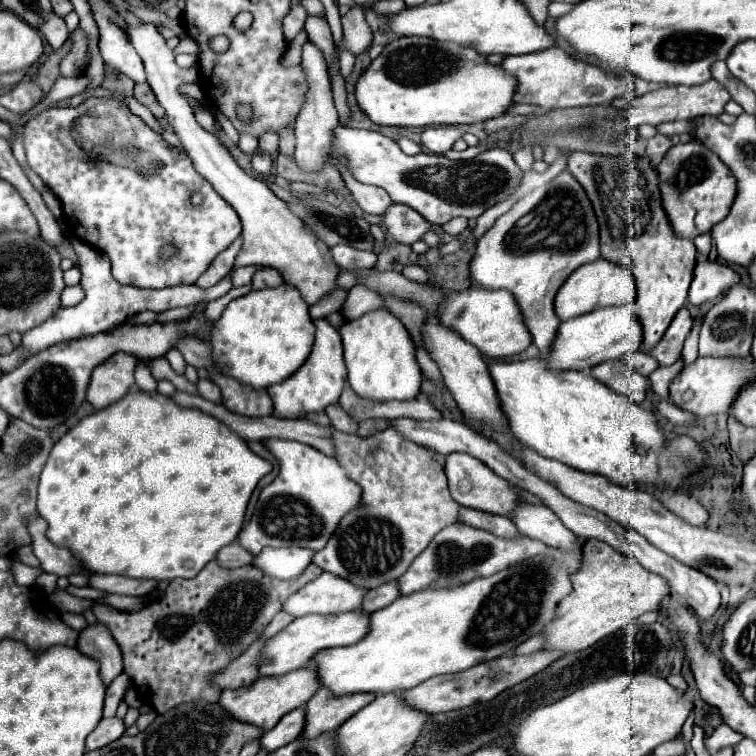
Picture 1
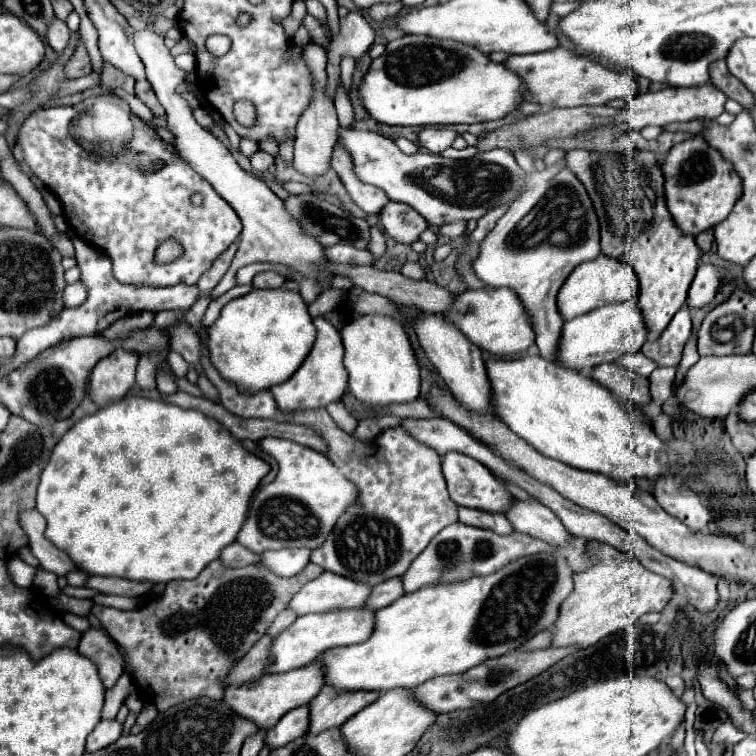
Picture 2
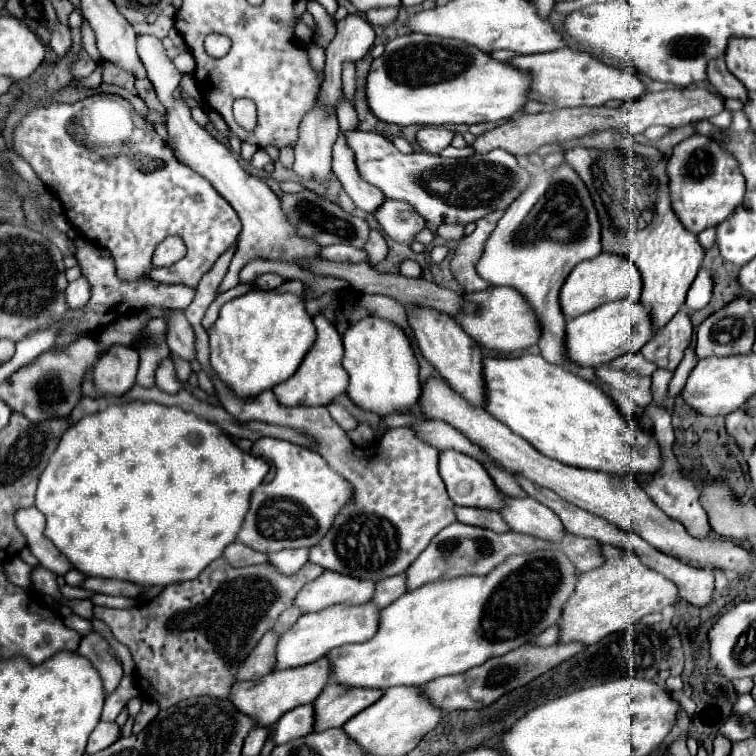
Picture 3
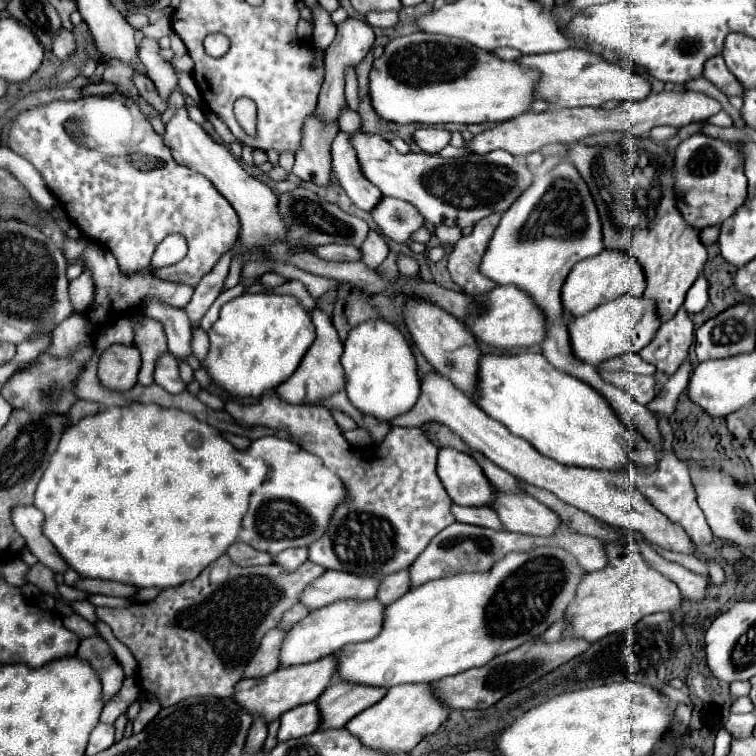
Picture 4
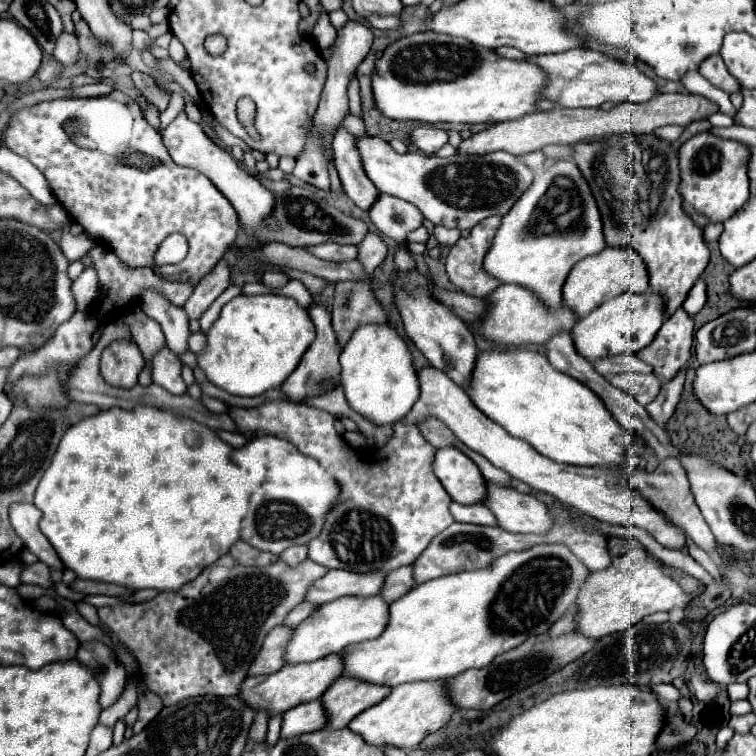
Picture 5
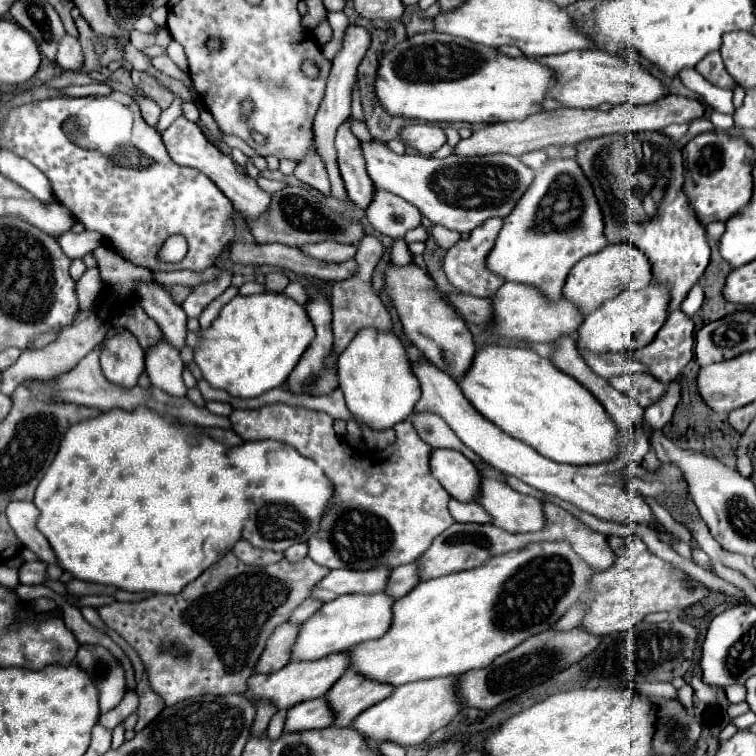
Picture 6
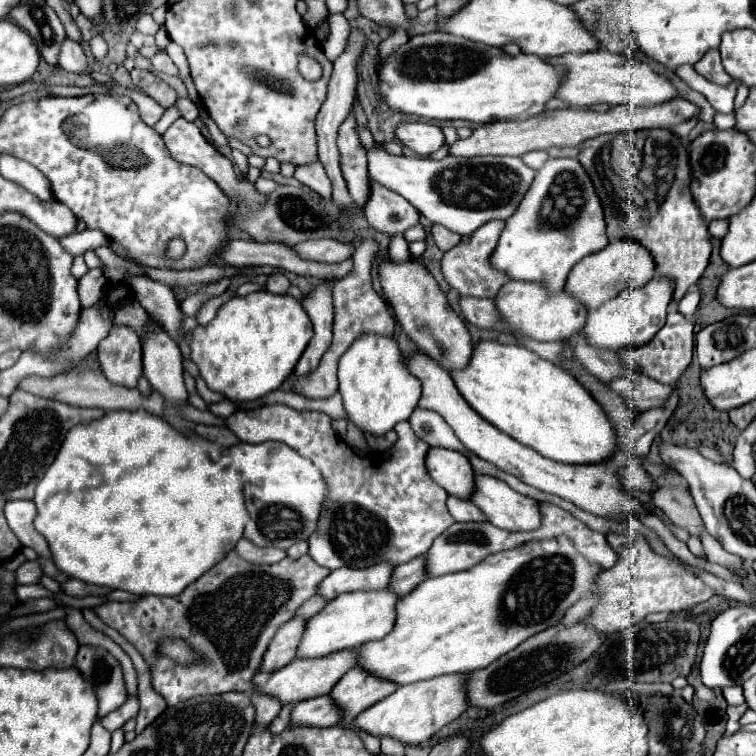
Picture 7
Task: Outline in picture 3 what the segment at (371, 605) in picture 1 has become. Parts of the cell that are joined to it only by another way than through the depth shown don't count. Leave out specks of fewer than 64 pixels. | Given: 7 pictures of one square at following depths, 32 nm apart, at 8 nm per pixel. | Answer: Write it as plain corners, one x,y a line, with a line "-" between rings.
404,574
392,576
392,578
382,580
382,582
376,584
376,592
374,592
374,596
372,596
370,602
376,604
376,606
380,606
380,608
384,608
384,606
388,606
390,602
398,600
404,592
406,592
406,586
404,586

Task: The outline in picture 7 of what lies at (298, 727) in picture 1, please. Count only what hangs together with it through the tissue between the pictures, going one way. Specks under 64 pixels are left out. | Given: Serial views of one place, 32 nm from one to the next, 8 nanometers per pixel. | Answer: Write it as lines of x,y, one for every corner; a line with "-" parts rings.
328,696
312,698
312,700
302,700
292,708
290,714
290,724
292,726
314,726
314,728
326,728
334,726
340,720
340,710
332,704

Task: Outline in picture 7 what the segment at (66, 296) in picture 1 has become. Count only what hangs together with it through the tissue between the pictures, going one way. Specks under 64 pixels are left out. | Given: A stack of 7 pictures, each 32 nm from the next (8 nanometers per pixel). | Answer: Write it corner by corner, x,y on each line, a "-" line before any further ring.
94,268
94,270
88,270
80,280
78,280
78,296
80,296
80,304
82,308
90,308
94,306
104,290
106,290
106,284
108,280
104,278
102,270
100,268

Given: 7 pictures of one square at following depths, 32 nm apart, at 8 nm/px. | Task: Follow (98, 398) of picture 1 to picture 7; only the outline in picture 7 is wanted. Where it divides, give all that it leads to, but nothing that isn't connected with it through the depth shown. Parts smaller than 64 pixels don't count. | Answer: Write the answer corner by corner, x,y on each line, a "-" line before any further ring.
112,326
110,334
98,346
98,360
100,360
100,368
102,368
104,376
110,382
126,386
126,388
136,388
136,382
142,374
142,344
140,344
140,338
136,336
136,332
132,328

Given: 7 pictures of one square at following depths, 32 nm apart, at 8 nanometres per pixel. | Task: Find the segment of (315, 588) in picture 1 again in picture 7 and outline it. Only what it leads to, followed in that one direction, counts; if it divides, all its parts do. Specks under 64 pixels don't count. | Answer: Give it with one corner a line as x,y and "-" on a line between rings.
376,564
372,568
356,570
356,568
338,568
332,570
318,588
318,596
324,596
324,600
332,600
346,592
370,592
386,588
390,582
394,566
392,564

